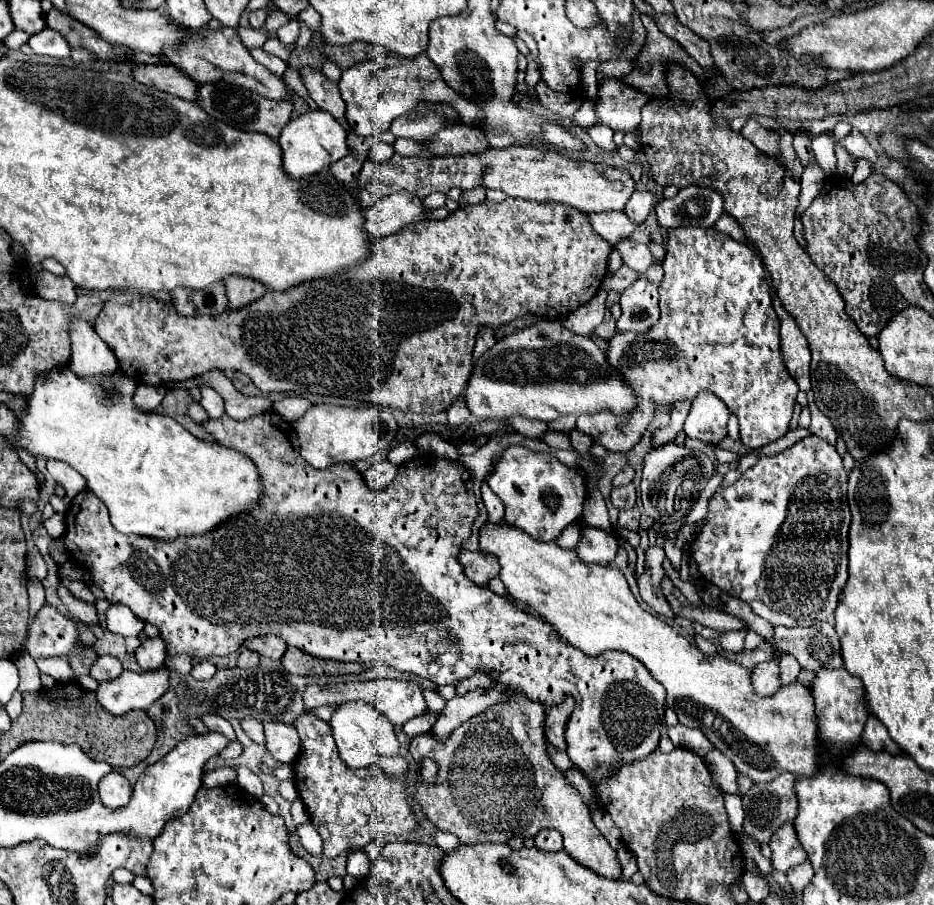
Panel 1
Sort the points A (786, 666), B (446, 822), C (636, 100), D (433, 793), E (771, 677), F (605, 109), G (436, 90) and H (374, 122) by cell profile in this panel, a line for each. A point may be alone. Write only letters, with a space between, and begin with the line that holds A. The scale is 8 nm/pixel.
A
B D
C F
E
G H

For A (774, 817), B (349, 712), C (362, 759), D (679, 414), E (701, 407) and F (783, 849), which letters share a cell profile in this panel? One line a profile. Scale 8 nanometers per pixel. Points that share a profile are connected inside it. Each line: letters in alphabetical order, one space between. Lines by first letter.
A
B C
D
E
F

